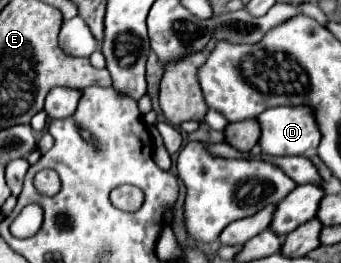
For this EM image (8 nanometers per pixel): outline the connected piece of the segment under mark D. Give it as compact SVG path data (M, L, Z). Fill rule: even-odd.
M277 106L269 108L263 114L257 116L261 122L261 138L259 144L263 148L263 154L271 156L291 156L291 154L309 154L317 150L321 142L321 130L315 120L315 112L311 106Z

